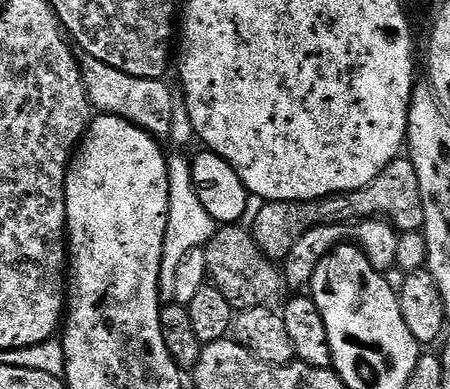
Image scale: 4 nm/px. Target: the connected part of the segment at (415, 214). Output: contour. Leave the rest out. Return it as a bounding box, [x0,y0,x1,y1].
[251,157,419,261]

